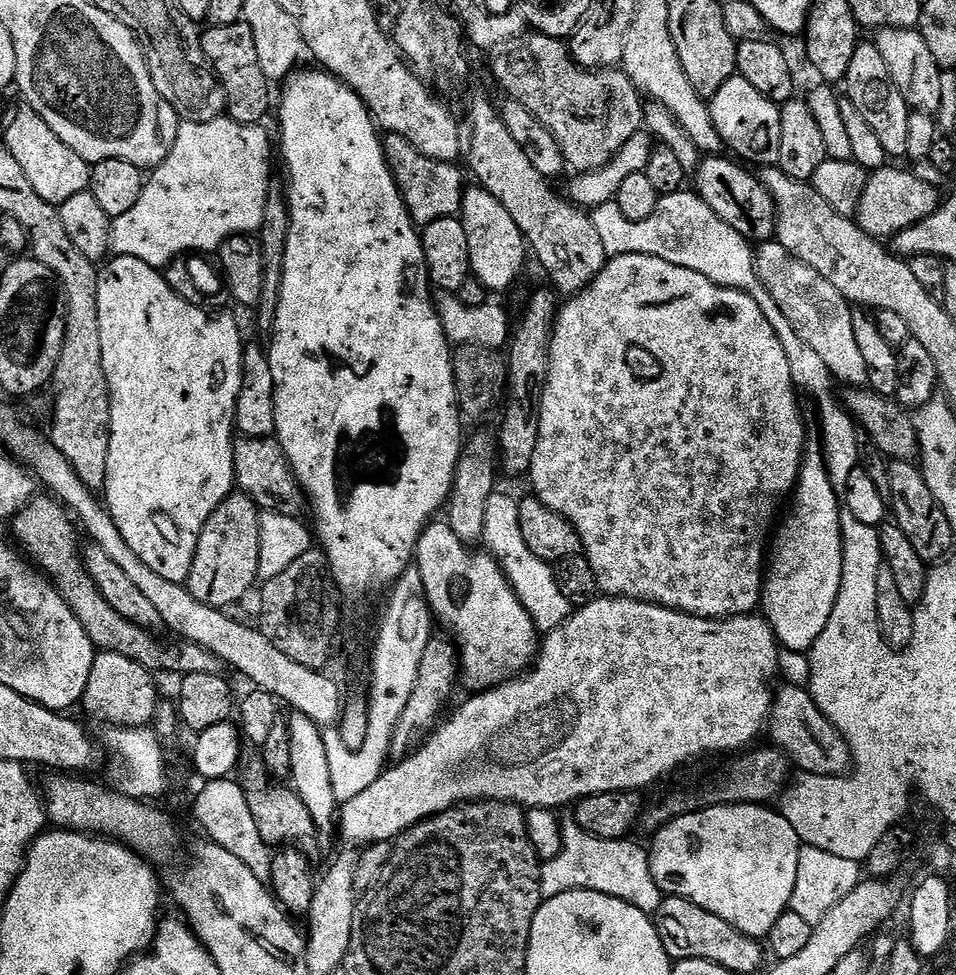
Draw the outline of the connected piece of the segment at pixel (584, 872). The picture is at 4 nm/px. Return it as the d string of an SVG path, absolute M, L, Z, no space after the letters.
M568 828L568 836L560 836L560 853L552 860L543 861L540 869L541 897L557 896L578 890L590 890L598 894L610 894L610 898L622 898L638 910L654 914L660 908L662 893L650 870L649 849L635 844L635 839L607 840L594 838L585 832Z

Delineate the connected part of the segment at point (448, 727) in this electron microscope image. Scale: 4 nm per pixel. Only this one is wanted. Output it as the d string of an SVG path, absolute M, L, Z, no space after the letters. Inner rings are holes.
M625 596L591 600L589 604L577 607L560 627L543 637L538 655L527 671L502 684L497 684L495 688L490 688L486 692L469 695L469 700L440 729L437 727L411 755L396 762L396 765L393 763L385 767L383 774L369 788L362 790L354 798L343 801L338 812L339 835L344 835L348 839L347 843L352 846L392 842L408 828L413 828L423 820L430 820L447 808L455 808L469 802L511 802L525 809L560 810L594 794L639 793L640 788L648 788L651 784L658 783L663 776L670 775L675 768L680 768L683 764L706 755L707 752L739 753L759 741L756 739L762 736L768 717L772 715L774 699L772 679L776 676L780 655L782 652L777 645L776 635L772 633L772 627L768 625L768 621L760 614L708 620L705 616L692 616L689 612L663 608L661 604L647 604L644 600L627 600Z

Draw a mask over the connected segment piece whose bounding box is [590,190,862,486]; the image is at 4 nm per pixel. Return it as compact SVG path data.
M681 190L661 195L656 208L644 220L628 220L618 210L614 202L600 204L591 209L594 230L598 230L598 238L602 238L602 246L609 257L622 254L650 254L658 258L666 258L666 262L674 262L674 266L686 266L686 270L694 270L710 282L723 288L733 288L744 292L754 302L758 302L758 310L766 314L766 322L774 326L774 334L778 334L778 342L782 342L782 350L786 350L786 359L790 361L790 378L801 393L804 392L816 403L816 412L820 415L820 440L824 453L824 465L829 476L837 485L848 481L849 474L859 465L860 432L852 415L847 412L841 397L836 396L837 381L832 379L832 372L822 362L819 354L814 354L798 334L794 334L794 326L778 310L778 302L762 286L756 269L756 258L753 247L744 239L738 230L726 226L718 214L692 190Z

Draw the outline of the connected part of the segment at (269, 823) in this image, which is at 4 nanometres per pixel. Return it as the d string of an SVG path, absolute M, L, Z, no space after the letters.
M259 758L248 760L239 769L238 781L244 788L246 801L250 804L250 811L257 822L258 833L269 846L291 846L299 848L305 856L315 857L318 849L317 832L314 819L310 816L306 807L302 804L302 799L291 786L274 782L268 775L266 766Z

